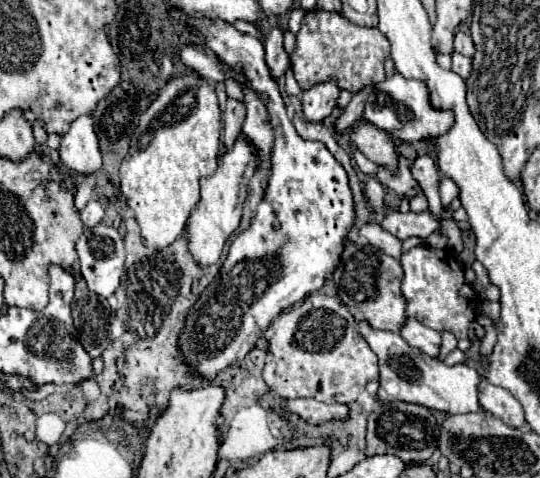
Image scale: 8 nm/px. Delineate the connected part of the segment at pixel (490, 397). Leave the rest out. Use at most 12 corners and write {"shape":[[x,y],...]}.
{"shape":[[479,382],[481,408],[511,428],[523,426],[523,406],[511,392]]}

